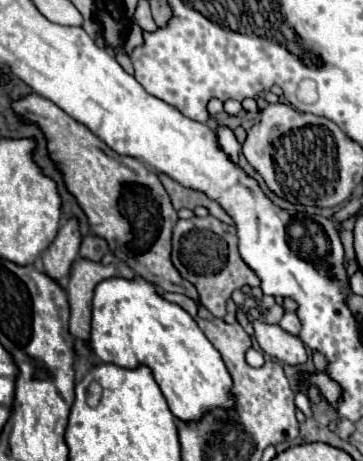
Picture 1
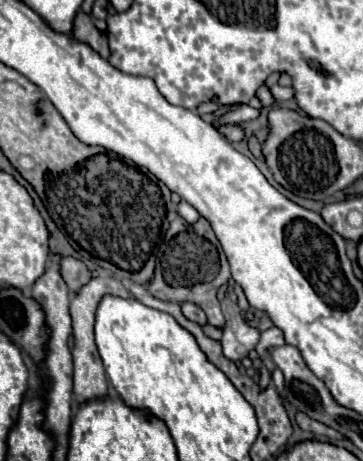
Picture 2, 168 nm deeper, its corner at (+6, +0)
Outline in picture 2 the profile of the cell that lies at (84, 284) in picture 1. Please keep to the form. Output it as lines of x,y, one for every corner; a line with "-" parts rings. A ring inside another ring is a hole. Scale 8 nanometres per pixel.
96,276
70,298
70,316
72,316
72,334
74,334
72,360
74,360
74,396
76,396
76,402
86,402
86,400
100,398
100,396
108,394
108,380
104,374
100,354
98,354
96,344
94,344
94,312
96,312
96,306
104,294
114,294
120,298
130,296
126,286
118,278

